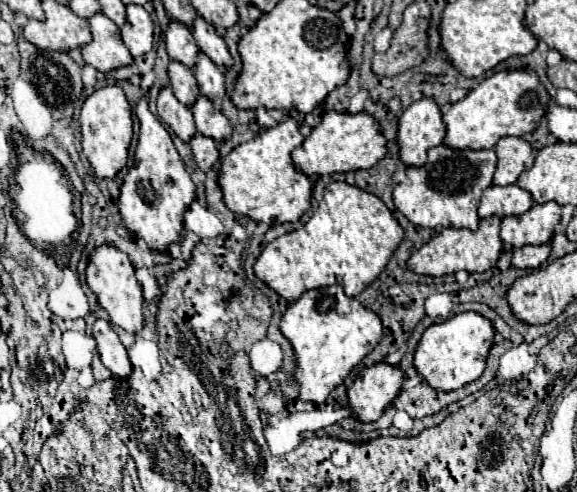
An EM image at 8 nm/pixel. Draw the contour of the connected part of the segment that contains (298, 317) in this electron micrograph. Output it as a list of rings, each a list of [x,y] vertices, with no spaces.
[[[332,285],[326,289],[306,291],[298,301],[290,303],[286,313],[282,315],[280,331],[290,341],[294,355],[296,355],[294,379],[300,387],[298,399],[300,401],[312,401],[312,403],[324,403],[328,393],[336,385],[340,385],[348,377],[348,373],[378,345],[378,341],[382,337],[382,323],[380,323],[380,317],[376,313],[362,307],[356,299],[346,297],[340,285]]]

